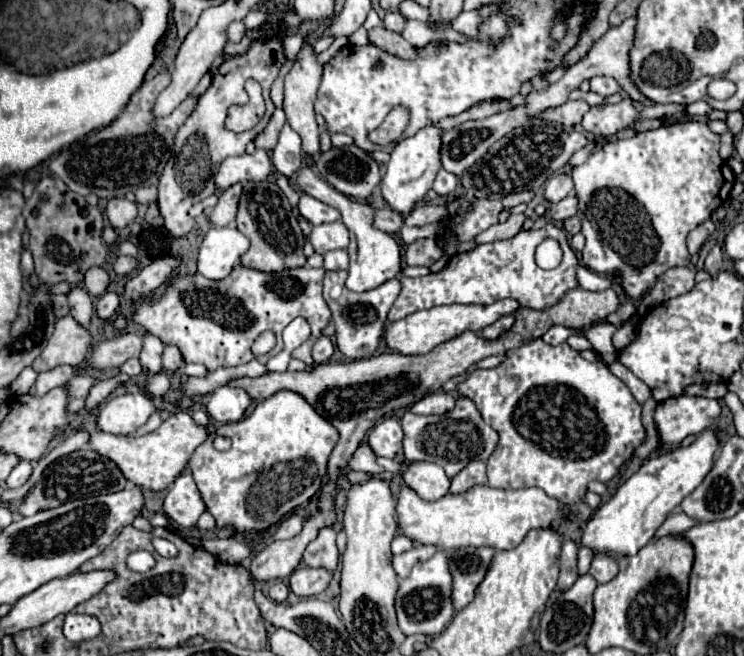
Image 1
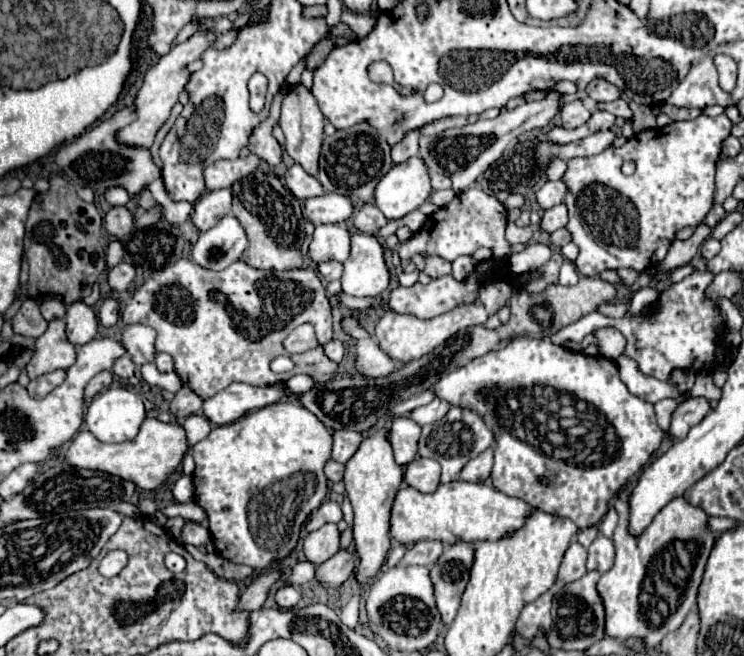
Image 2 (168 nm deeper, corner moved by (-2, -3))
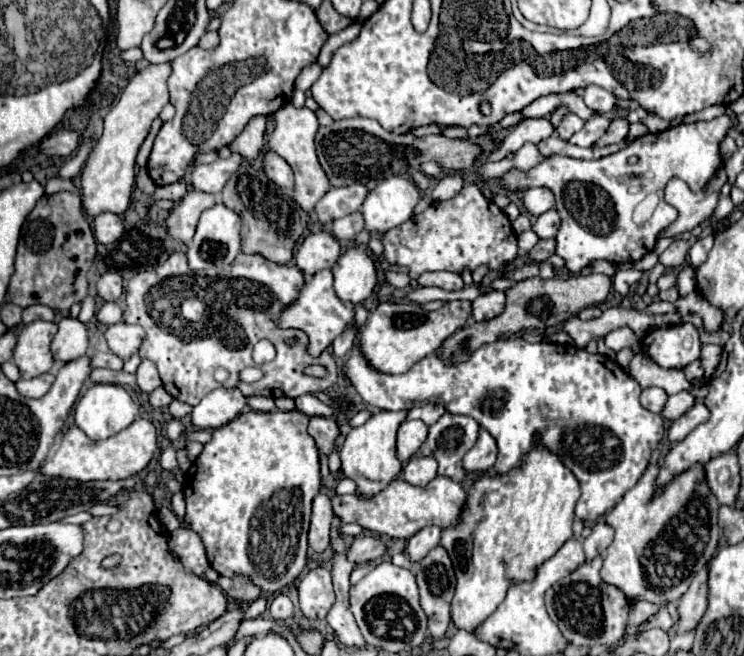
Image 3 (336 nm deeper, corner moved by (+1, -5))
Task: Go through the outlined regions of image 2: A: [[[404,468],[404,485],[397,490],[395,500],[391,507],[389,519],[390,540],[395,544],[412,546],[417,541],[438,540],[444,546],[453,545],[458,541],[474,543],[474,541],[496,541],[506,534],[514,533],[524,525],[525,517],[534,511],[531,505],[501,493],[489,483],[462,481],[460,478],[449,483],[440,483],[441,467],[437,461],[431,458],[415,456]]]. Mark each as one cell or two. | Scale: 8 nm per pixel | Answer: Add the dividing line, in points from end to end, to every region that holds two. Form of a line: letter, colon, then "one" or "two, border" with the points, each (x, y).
A: two, border (440, 484), (432, 492), (422, 492), (412, 486), (404, 485)

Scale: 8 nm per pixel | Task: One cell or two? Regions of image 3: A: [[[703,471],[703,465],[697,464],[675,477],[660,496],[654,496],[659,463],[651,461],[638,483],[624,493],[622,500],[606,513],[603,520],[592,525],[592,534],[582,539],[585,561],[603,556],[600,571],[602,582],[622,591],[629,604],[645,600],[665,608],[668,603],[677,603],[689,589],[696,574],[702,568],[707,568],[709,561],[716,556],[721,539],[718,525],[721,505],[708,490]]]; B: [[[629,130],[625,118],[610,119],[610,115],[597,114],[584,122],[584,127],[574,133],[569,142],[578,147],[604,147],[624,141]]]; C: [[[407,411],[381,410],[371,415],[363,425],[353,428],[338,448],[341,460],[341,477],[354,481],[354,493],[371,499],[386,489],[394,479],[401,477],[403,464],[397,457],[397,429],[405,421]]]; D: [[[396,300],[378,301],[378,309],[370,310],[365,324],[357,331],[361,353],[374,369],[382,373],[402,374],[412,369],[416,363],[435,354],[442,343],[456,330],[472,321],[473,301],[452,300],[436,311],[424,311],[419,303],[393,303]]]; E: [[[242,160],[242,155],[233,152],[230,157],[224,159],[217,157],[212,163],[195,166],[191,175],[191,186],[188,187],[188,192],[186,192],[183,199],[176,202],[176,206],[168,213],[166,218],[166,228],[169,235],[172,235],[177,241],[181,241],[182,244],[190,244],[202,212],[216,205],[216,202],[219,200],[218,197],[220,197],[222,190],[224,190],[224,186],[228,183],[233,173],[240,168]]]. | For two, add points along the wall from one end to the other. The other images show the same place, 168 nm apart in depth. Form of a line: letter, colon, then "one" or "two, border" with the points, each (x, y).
A: two, border (602, 521), (614, 533), (610, 544), (604, 552), (604, 556)
B: two, border (611, 119), (603, 135), (595, 145)
C: one
D: one
E: two, border (190, 187), (203, 190), (217, 197)

